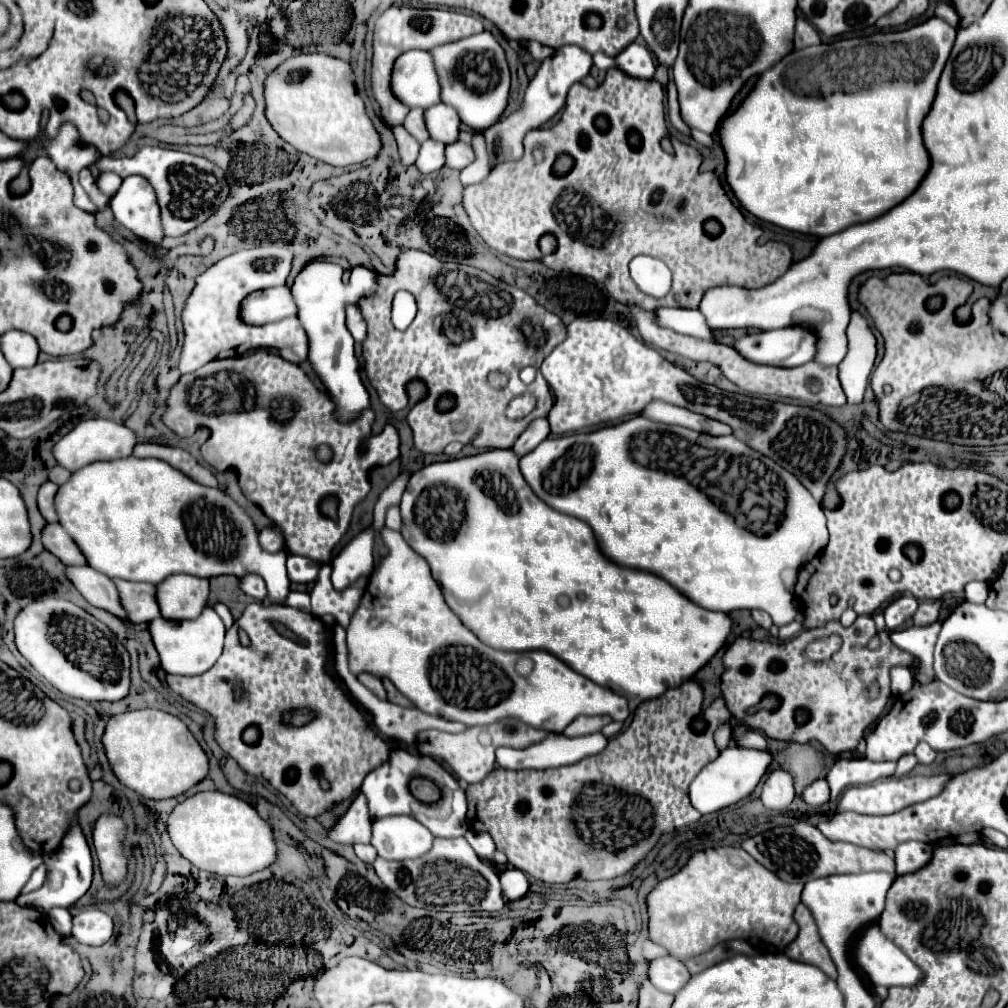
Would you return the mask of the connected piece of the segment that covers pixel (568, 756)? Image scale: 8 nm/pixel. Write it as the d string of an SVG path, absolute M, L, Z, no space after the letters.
M602 732L588 734L588 736L578 736L578 738L566 738L564 734L548 734L542 742L534 744L532 748L526 750L514 750L514 748L498 748L496 750L496 760L498 766L510 768L510 770L522 770L522 768L534 768L534 770L544 770L544 768L558 768L564 764L576 764L582 758L600 754L608 744L608 738Z

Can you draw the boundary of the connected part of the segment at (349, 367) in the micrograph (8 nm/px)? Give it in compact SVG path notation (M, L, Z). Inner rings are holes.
M332 262L308 264L292 284L292 298L298 306L298 320L308 336L308 362L326 386L330 400L334 402L334 416L340 422L354 422L360 412L370 408L368 392L360 380L360 362L354 354L354 338L344 324L344 306L358 304L360 298L370 296L376 290L376 272L368 268L352 268L350 282L342 284L342 268Z

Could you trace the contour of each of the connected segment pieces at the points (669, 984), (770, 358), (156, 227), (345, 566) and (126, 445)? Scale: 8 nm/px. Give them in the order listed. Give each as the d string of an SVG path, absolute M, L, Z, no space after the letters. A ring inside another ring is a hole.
M664 956L664 958L654 958L650 962L648 978L660 992L676 994L690 980L690 972L678 958Z
M800 326L782 328L782 330L770 330L770 332L758 332L758 334L746 334L738 338L732 348L740 352L740 356L748 356L754 364L768 364L768 366L780 366L780 368L794 368L800 364L806 364L814 358L816 352L816 336Z
M142 176L124 178L122 186L110 200L114 218L142 240L160 246L164 232L160 226L160 208L152 186Z
M374 528L362 530L340 550L340 554L330 562L332 584L336 590L344 590L360 576L370 576L374 566L372 550L374 550Z
M92 418L92 420L78 422L66 436L62 436L54 444L52 454L60 466L64 466L70 472L76 472L76 470L84 468L86 464L92 464L98 460L126 458L132 454L134 444L136 444L136 434L132 430L128 430L124 424L116 424L116 422L104 420L104 418Z

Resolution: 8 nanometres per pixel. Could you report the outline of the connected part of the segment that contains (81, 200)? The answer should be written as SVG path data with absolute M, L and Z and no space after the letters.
M74 174L71 176L71 182L74 188L74 199L73 199L74 205L85 211L96 213L97 207L90 200L84 189L79 184L78 174Z

